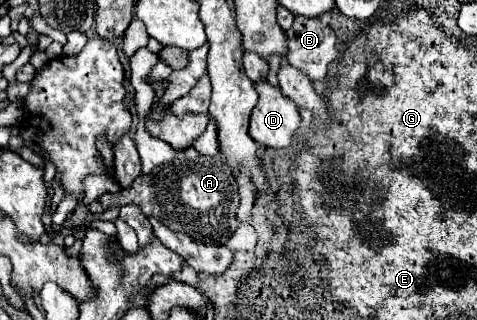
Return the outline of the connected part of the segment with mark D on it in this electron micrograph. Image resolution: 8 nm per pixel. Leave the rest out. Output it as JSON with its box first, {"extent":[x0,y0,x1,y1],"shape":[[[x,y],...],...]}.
{"extent":[249,80,301,148],"shape":[[[267,80],[257,82],[255,90],[259,94],[259,102],[251,114],[249,136],[261,146],[287,148],[301,122],[297,104],[283,96],[279,86],[269,84]]]}

